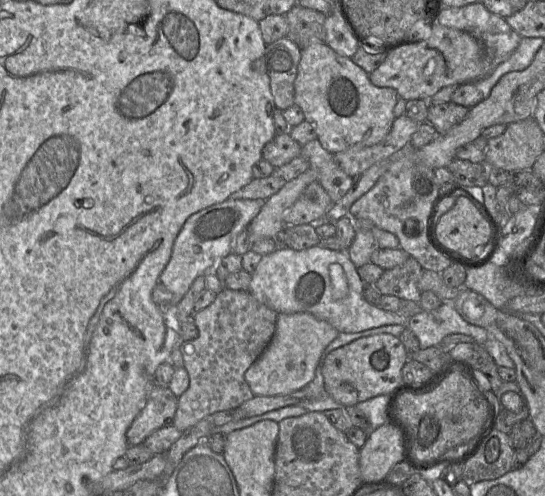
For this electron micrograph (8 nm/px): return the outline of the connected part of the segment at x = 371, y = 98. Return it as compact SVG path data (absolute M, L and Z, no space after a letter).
M325 42L311 43L301 50L301 59L294 82L294 104L303 111L305 120L315 130L321 146L332 154L354 145L373 146L382 141L395 119L394 107L398 98L395 89L374 86L365 70L356 65L351 58L337 54Z

